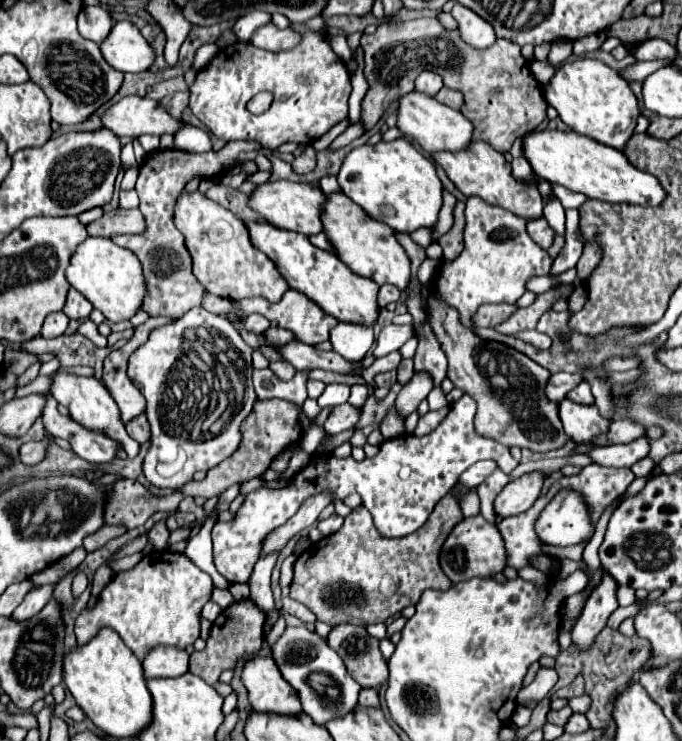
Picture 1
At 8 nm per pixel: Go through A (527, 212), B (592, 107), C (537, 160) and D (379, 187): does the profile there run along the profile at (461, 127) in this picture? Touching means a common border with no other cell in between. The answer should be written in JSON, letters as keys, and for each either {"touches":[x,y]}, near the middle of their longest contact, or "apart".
{"A":{"touches":[454,151]},"B":"apart","C":"apart","D":{"touches":[409,139]}}

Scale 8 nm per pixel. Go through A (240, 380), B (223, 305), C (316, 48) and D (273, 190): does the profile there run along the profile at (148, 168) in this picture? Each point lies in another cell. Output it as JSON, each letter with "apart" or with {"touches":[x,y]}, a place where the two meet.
{"A":{"touches":[188,310]},"B":{"touches":[201,298]},"C":{"touches":[246,139]},"D":"apart"}

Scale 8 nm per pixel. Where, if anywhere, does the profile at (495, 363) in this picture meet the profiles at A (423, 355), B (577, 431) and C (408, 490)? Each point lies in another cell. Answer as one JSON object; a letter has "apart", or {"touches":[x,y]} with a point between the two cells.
{"A":{"touches":[439,343]},"B":{"touches":[561,422]},"C":{"touches":[474,427]}}

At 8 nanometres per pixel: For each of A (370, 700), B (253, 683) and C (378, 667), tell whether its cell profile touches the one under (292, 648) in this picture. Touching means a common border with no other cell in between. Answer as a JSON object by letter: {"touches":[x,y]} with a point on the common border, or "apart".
{"A":{"touches":[358,696]},"B":{"touches":[287,682]},"C":{"touches":[343,663]}}

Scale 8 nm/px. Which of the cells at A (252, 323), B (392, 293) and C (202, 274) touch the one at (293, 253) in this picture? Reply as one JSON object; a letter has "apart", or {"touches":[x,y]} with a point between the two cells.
{"A":"apart","B":{"touches":[377,297]},"C":{"touches":[266,255]}}

